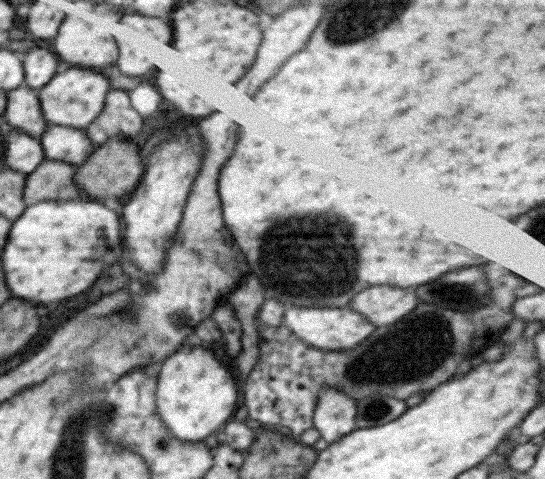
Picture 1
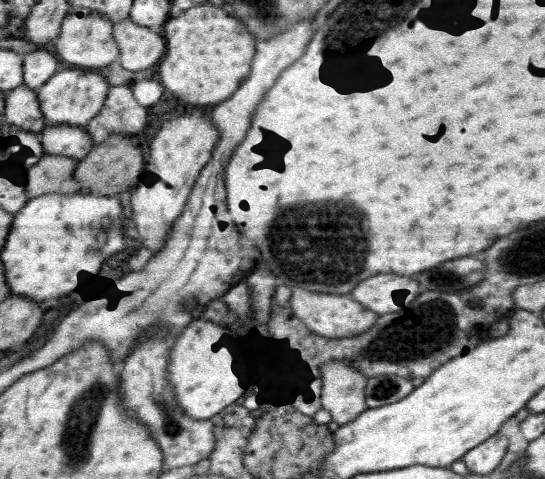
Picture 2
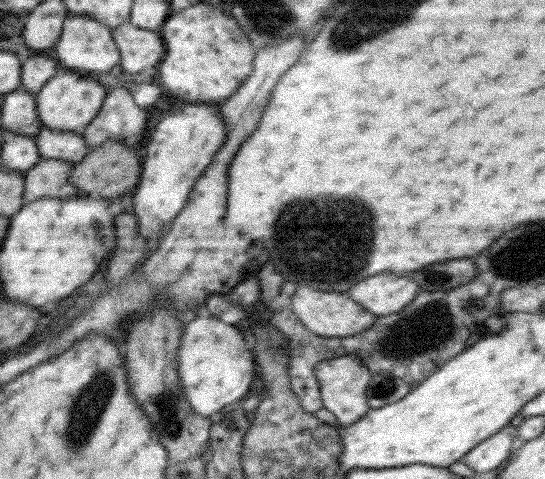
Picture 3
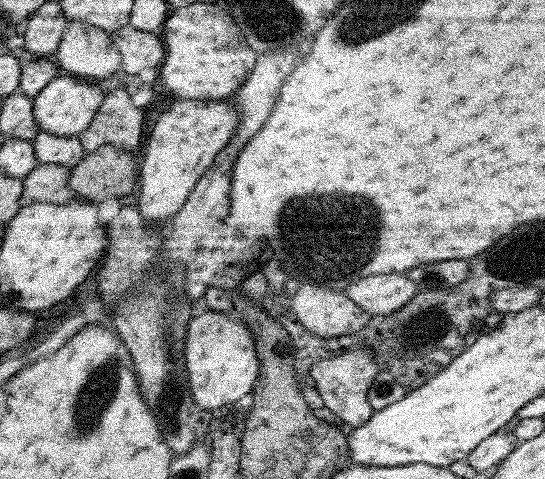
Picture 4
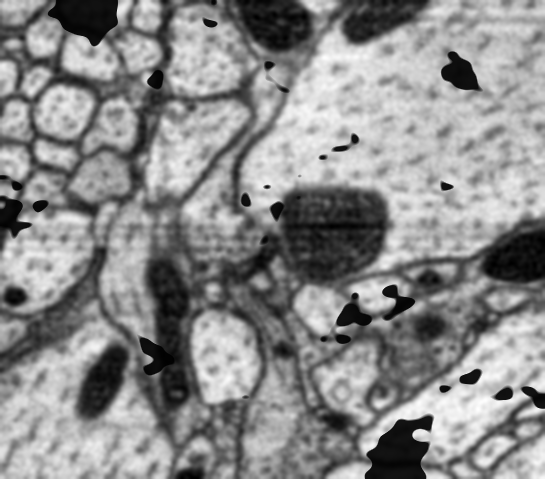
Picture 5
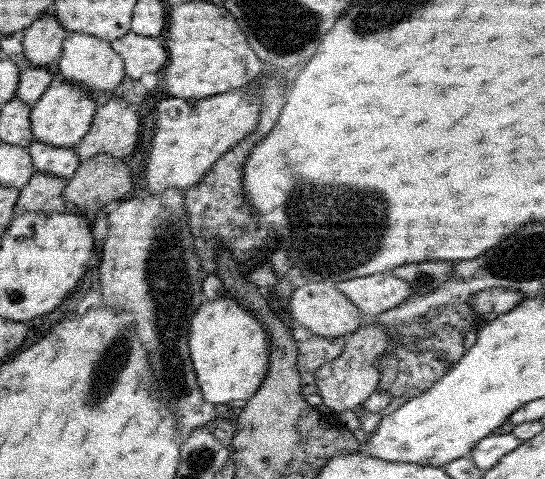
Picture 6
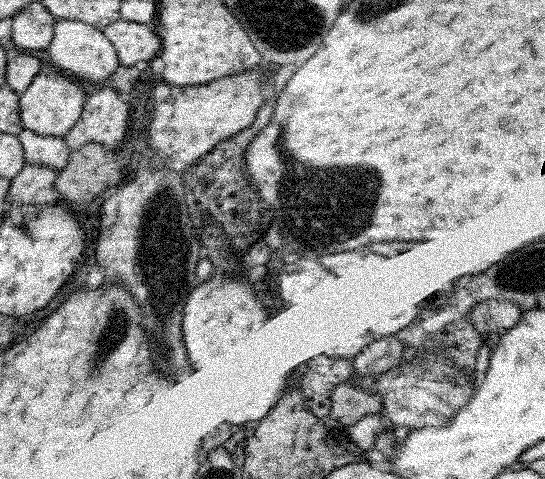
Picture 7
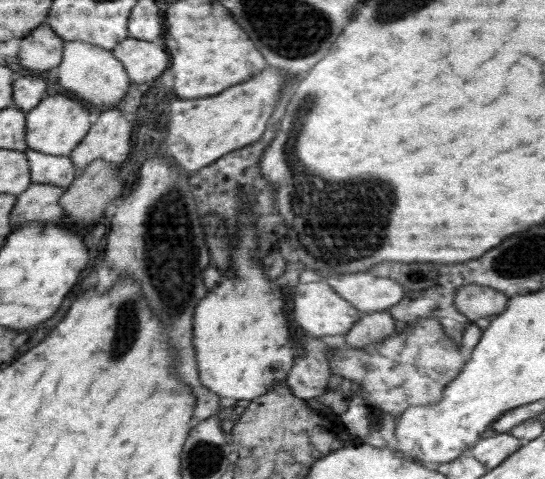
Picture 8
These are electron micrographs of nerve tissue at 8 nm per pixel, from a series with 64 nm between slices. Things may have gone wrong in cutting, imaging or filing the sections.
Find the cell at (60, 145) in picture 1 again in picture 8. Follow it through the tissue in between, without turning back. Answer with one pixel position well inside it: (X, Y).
(44, 168)

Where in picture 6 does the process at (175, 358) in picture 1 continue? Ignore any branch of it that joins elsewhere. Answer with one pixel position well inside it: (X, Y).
(230, 349)

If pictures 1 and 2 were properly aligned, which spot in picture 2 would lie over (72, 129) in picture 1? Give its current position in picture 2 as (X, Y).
(75, 123)

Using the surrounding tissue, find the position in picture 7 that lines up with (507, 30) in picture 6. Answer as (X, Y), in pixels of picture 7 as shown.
(493, 5)

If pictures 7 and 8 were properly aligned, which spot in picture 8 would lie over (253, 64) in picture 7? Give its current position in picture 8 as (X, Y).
(258, 73)

